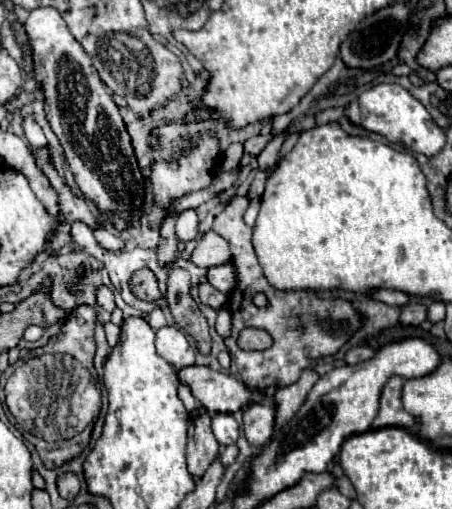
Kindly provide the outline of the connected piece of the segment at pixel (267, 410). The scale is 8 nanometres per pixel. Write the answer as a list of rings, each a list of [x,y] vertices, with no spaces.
[[[249,404],[243,410],[243,432],[251,446],[265,446],[275,430],[275,406],[271,404]]]

